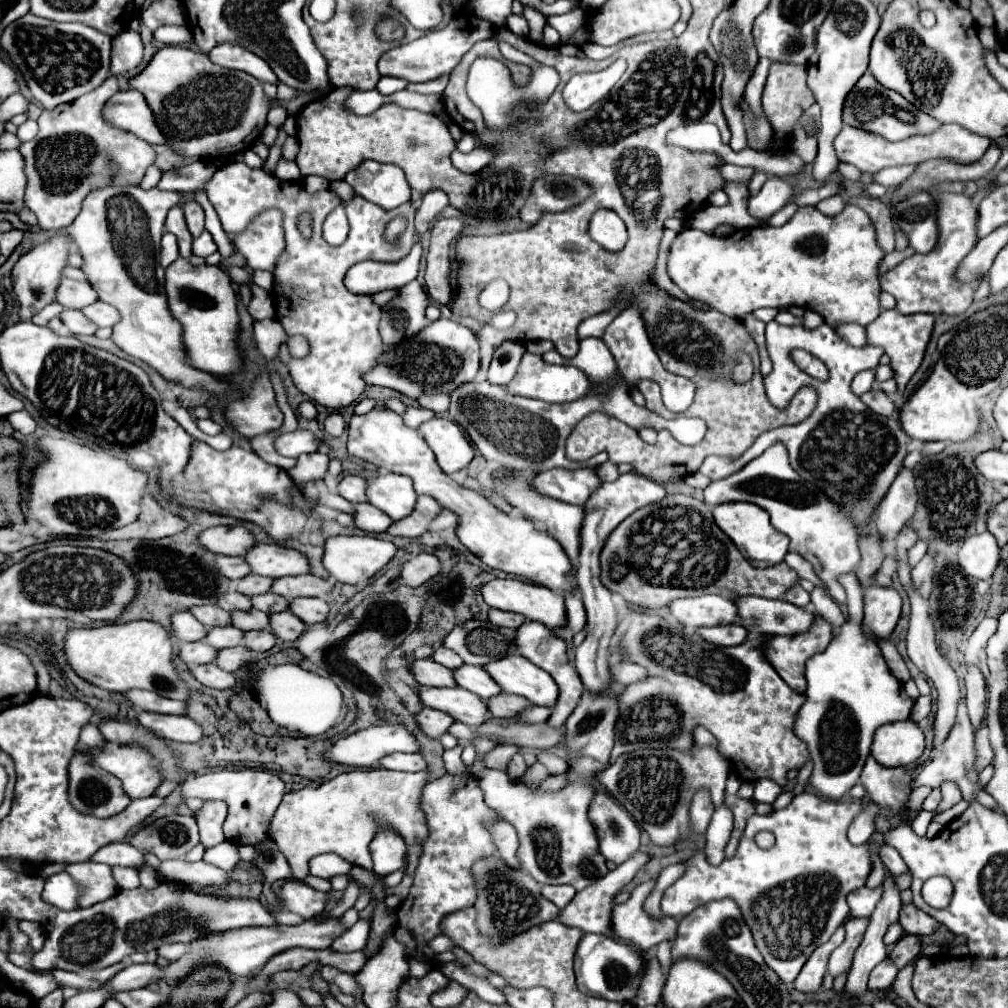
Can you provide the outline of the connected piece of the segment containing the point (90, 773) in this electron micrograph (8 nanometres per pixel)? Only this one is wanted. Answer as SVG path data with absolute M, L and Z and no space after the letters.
M76 751L72 755L70 765L68 765L68 777L70 777L68 797L70 797L70 803L80 813L90 813L96 817L110 817L110 815L120 813L130 803L130 797L124 793L120 779L116 779L108 771L102 771L98 765L94 765L92 755L88 751Z

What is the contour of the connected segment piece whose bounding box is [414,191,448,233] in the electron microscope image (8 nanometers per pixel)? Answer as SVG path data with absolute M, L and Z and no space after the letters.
M428 191L428 193L422 197L420 209L416 211L416 219L414 219L416 231L418 231L418 233L428 231L430 223L442 213L442 209L444 209L446 205L448 205L448 197L446 197L444 191Z

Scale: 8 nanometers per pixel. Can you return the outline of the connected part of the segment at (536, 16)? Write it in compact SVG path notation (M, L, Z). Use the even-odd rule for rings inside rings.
M524 5L524 17L526 17L528 25L530 25L530 35L528 37L532 41L540 43L542 41L542 29L546 25L546 17L540 11L534 11L534 7L526 7L526 5Z

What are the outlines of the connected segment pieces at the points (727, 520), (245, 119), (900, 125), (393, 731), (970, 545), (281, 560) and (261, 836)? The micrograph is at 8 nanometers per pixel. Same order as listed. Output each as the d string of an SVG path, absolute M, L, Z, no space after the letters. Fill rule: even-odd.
M722 503L714 507L714 519L716 525L734 541L734 545L740 549L740 553L744 555L744 559L760 565L774 565L780 563L784 559L784 555L788 553L788 539L786 535L782 535L780 531L776 531L770 525L770 517L768 513L754 505L754 503Z
M166 45L158 49L150 63L128 83L144 95L148 107L154 111L154 119L166 135L166 145L182 157L196 159L218 157L216 153L236 155L248 149L244 145L258 139L271 107L282 105L286 113L293 116L320 95L312 91L298 91L296 97L286 101L269 99L262 91L260 81L252 75L224 69L212 63L206 53L182 45Z
M864 73L862 79L854 85L850 95L846 97L842 119L846 125L878 133L878 135L886 137L888 141L900 141L910 135L924 135L924 133L930 133L940 127L940 123L936 119L932 119L924 111L916 109L902 95L898 95L890 89L884 89L870 73Z
M378 725L338 739L330 749L324 751L322 757L328 763L368 769L374 767L384 755L396 751L414 753L418 751L418 743L402 725Z
M988 531L966 537L958 549L960 567L976 579L990 579L998 561L1000 549L996 545L994 535Z
M258 543L244 555L244 559L248 561L252 573L266 575L272 579L284 575L308 573L308 559L302 553L276 543L270 545Z
M242 769L242 771L210 771L204 775L190 777L182 783L182 797L198 797L198 799L220 799L228 805L228 821L224 823L226 841L240 845L254 845L268 837L268 821L278 809L284 795L284 783L278 775L258 769Z

